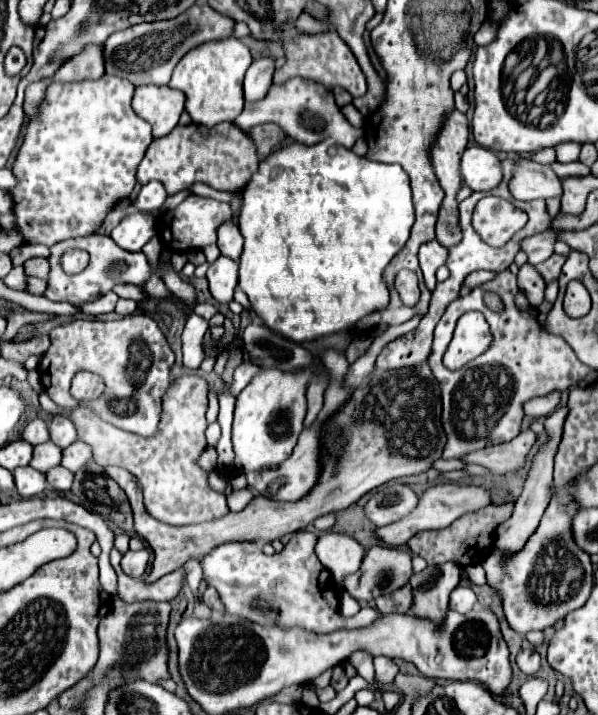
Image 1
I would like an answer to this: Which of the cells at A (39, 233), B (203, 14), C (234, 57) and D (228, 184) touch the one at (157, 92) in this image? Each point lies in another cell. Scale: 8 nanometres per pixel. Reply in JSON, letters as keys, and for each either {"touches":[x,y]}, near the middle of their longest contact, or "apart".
{"A":{"touches":[139,116]},"B":{"touches":[152,83]},"C":{"touches":[182,92]},"D":{"touches":[167,134]}}

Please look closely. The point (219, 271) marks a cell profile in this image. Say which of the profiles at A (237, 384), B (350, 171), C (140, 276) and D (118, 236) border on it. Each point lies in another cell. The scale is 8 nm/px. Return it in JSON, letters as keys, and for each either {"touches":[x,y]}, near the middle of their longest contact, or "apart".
{"A":"apart","B":{"touches":[238,273]},"C":"apart","D":"apart"}

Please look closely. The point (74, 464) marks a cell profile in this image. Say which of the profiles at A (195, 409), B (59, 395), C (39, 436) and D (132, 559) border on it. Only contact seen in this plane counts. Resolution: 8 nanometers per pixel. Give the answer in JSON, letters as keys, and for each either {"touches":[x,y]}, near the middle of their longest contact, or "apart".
{"A":{"touches":[88,444]},"B":"apart","C":"apart","D":"apart"}

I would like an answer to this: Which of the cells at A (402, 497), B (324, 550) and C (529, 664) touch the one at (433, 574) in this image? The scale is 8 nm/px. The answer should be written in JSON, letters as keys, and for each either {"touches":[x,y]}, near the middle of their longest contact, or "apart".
{"A":"apart","B":"apart","C":"apart"}

